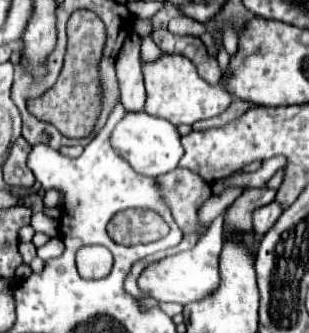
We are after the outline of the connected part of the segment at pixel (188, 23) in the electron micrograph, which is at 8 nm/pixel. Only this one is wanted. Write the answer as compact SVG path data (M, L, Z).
M177 16L177 18L173 18L169 22L169 30L173 34L191 34L191 36L201 36L201 34L207 32L207 28L201 22L193 20L189 16Z

